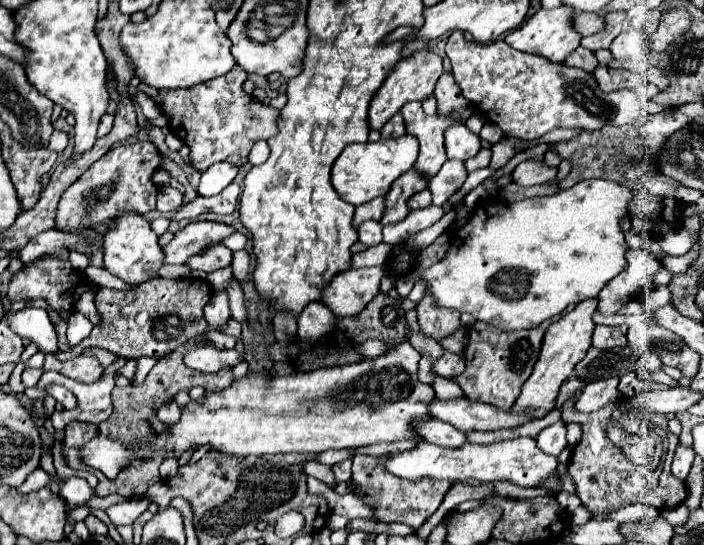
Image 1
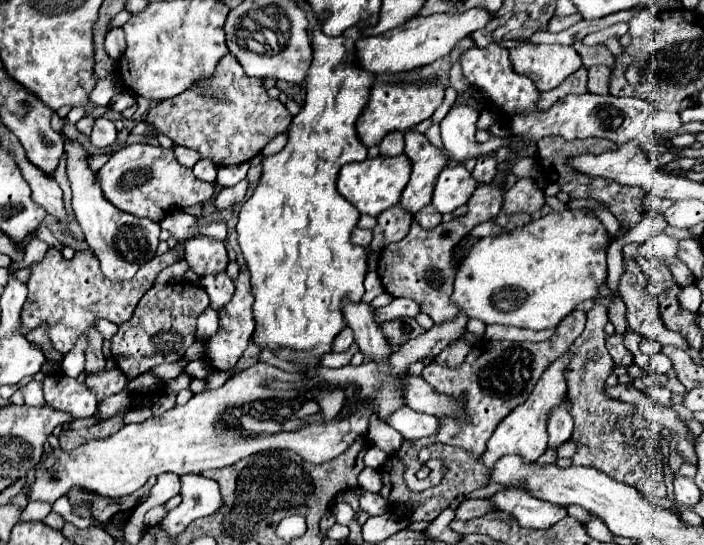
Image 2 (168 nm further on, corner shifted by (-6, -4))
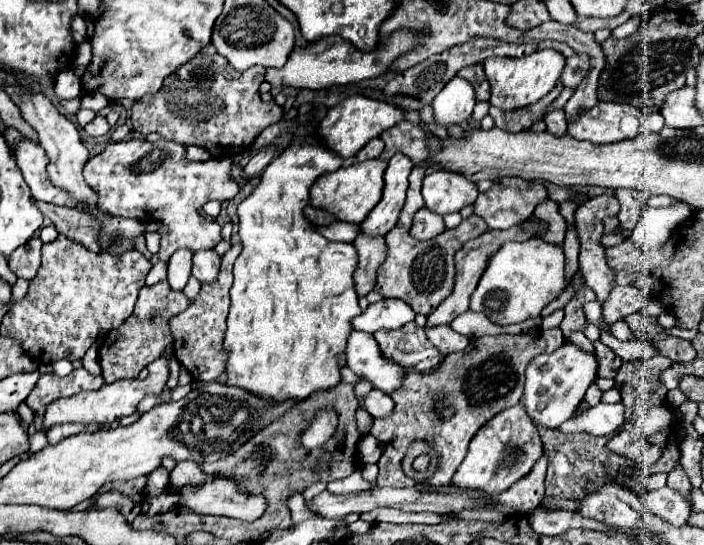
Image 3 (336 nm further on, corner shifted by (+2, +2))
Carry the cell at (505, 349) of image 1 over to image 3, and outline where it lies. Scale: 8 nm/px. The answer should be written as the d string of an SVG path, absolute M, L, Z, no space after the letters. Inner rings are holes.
M561 328L551 330L539 330L539 336L531 340L531 334L519 334L519 336L481 336L473 340L473 350L467 346L461 354L449 354L441 362L441 366L435 372L419 374L409 370L405 374L403 386L391 394L395 402L395 410L391 412L391 418L377 418L373 422L371 434L381 442L383 454L377 462L379 476L377 486L393 486L393 488L409 488L411 478L405 476L401 468L401 460L405 458L405 452L411 442L415 440L427 440L437 454L437 466L435 474L425 480L425 484L441 488L449 486L451 476L455 474L457 466L463 462L471 438L477 434L477 430L489 422L495 414L501 410L507 410L521 402L523 384L525 384L525 368L527 364L543 354L553 352L561 346L563 334ZM443 392L443 402L455 406L455 416L451 420L441 422L433 408L439 408L439 404L433 402L433 396Z

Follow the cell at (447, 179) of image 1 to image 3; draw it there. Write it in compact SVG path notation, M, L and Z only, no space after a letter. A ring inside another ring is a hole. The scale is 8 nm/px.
M431 172L423 178L425 206L441 216L473 204L477 194L477 186L455 172Z

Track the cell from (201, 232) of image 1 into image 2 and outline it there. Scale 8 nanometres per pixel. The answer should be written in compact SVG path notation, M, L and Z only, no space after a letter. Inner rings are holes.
M179 242L179 246L167 250L163 256L155 256L153 260L149 260L133 280L129 282L113 282L107 280L99 268L99 260L95 258L95 254L91 250L81 250L75 252L73 260L65 260L63 254L59 250L47 250L45 258L31 264L29 266L29 296L27 302L23 304L23 312L21 312L21 333L23 336L37 328L41 322L49 324L48 336L53 347L66 354L73 348L77 338L82 334L89 334L89 348L87 348L87 366L85 366L85 374L89 376L91 372L101 372L105 368L105 356L101 352L101 342L103 336L93 328L93 322L97 318L107 318L115 324L123 324L131 318L135 304L141 300L141 296L153 286L151 282L155 280L155 276L179 262L183 258L185 250L185 242Z

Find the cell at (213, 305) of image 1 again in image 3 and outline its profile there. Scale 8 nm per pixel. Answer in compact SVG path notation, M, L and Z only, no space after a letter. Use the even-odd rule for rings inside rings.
M199 250L199 254L193 254L193 276L201 282L213 282L219 274L221 256L215 254L215 250Z

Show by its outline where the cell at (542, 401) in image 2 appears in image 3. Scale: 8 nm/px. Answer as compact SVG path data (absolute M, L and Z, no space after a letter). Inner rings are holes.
M517 404L509 410L499 412L491 422L487 422L471 440L469 452L457 472L453 474L451 484L457 488L477 490L483 496L497 496L503 490L509 490L519 478L531 472L533 464L543 456L541 438L537 426L523 410L523 404Z

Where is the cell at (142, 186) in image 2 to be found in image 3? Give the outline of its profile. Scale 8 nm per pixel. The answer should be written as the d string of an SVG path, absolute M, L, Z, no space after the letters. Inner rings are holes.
M139 138L127 142L111 142L101 154L93 156L87 162L83 176L86 183L97 192L97 205L103 212L109 212L113 216L137 218L141 222L163 222L167 226L167 234L161 236L158 251L158 258L163 262L169 262L171 254L179 248L189 248L191 252L213 248L221 240L221 226L217 222L203 222L199 210L209 200L221 200L221 202L231 200L239 192L237 182L231 178L229 158L191 162L185 158L185 144L163 140L163 138L159 138L157 142L147 142Z

